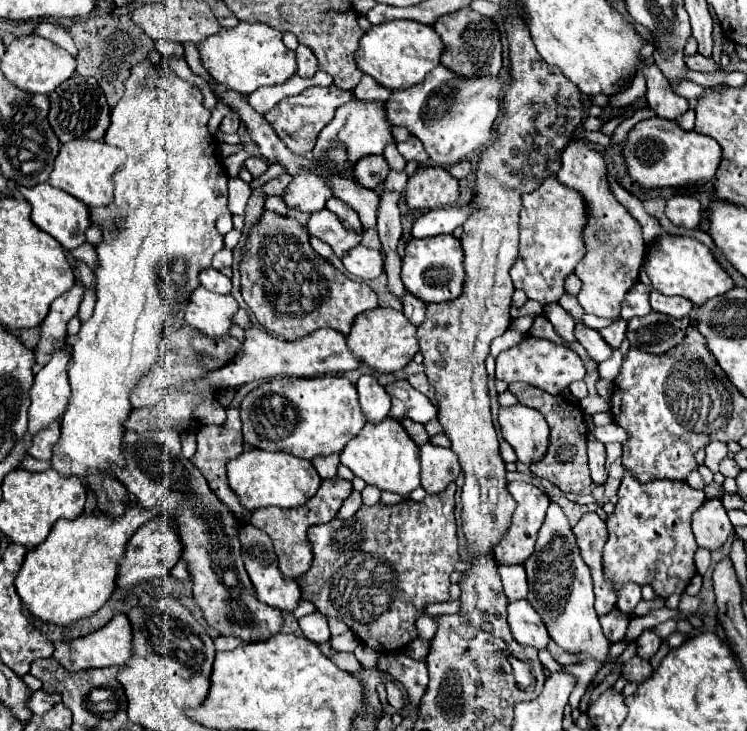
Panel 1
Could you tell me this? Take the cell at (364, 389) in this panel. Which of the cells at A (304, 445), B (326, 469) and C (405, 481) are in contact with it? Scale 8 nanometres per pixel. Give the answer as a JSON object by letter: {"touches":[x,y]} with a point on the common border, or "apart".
{"A":{"touches":[358,403]},"B":"apart","C":{"touches":[378,421]}}

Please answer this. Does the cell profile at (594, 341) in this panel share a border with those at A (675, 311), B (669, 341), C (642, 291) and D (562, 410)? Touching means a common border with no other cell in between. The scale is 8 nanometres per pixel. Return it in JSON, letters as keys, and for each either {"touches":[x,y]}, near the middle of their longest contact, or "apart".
{"A":"apart","B":"apart","C":"apart","D":"apart"}

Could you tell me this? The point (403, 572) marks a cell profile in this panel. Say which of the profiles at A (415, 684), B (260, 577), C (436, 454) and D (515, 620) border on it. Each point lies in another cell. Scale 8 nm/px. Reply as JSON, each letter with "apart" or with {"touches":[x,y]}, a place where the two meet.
{"A":{"touches":[391,652]},"B":{"touches":[299,589]},"C":{"touches":[443,490]},"D":"apart"}

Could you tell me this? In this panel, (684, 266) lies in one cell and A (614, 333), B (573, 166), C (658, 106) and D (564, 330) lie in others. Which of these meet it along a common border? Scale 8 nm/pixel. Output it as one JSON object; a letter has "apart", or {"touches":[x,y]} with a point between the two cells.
{"A":"apart","B":{"touches":[645,256]},"C":"apart","D":"apart"}

